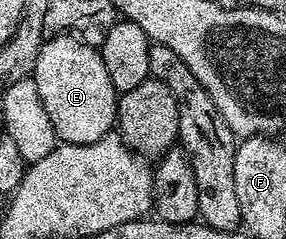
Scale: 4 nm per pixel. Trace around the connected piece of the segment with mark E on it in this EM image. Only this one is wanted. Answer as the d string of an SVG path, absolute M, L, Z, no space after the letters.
M71 37L46 38L39 49L39 61L35 61L31 77L39 89L39 101L43 101L43 109L47 109L47 117L51 117L51 125L60 142L87 145L99 141L114 130L119 93L111 85L111 77L107 77L107 65L103 65L98 48L88 47L86 43Z

